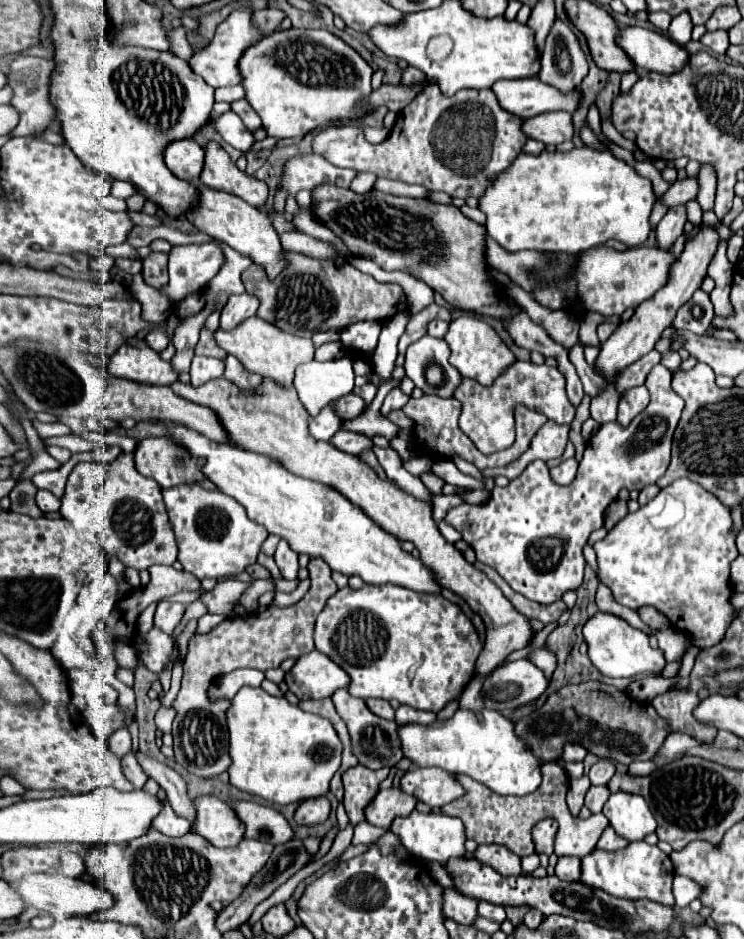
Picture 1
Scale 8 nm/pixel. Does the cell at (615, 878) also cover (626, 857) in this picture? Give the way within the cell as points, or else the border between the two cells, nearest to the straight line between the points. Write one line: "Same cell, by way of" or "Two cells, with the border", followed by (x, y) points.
Same cell, by way of (622, 868)

